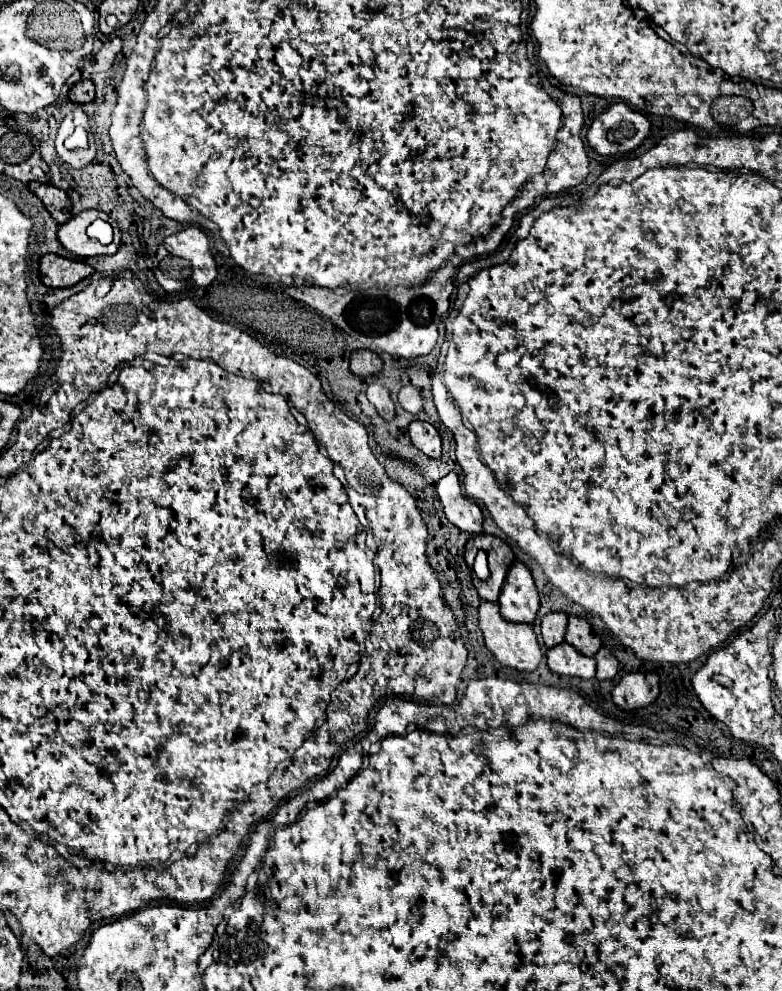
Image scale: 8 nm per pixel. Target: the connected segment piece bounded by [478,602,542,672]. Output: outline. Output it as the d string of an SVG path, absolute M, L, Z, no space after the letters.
M482 602L480 604L480 608L478 608L478 622L480 622L482 634L484 634L486 648L496 656L496 660L502 666L524 670L524 672L536 670L536 666L542 660L542 652L540 652L540 646L538 646L538 640L536 640L536 634L532 630L532 626L528 626L528 624L514 624L514 622L504 620L500 616L500 608L498 608L496 602Z

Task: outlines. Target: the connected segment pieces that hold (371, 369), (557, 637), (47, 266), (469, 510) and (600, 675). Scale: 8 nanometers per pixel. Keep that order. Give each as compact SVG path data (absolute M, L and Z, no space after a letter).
M354 350L350 356L350 370L360 378L370 378L382 370L382 360L372 350Z
M550 612L542 618L542 638L548 648L564 642L566 620L568 620L568 616L564 612Z
M44 254L40 258L40 280L48 288L66 288L74 286L82 278L90 276L94 270L80 262L80 260L68 260L58 254Z
M450 472L436 485L437 495L444 508L446 518L468 534L480 534L482 532L482 510L476 502L462 496L459 475Z
M602 646L596 652L594 660L596 660L596 678L598 680L612 680L616 676L618 660L612 656L612 652L606 646Z

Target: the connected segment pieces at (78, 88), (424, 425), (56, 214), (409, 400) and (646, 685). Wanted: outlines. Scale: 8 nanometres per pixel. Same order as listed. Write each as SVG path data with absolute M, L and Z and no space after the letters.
M86 78L86 80L76 82L76 84L70 88L68 98L70 98L72 102L76 102L76 104L92 102L92 100L94 100L94 84L92 84L92 80Z
M414 420L410 426L408 426L408 434L412 438L412 444L424 452L426 456L438 460L440 458L440 446L442 446L442 440L440 440L440 434L438 430L428 424L428 422L422 422L422 420Z
M30 182L28 188L42 200L46 210L50 212L50 216L58 224L64 224L64 222L68 222L72 218L70 198L66 196L66 192L62 192L60 188L52 186L52 184L42 184L42 182Z
M404 386L398 392L398 404L410 414L418 414L422 410L422 396L416 386Z
M654 672L624 674L612 690L612 700L622 710L638 710L655 702L660 693L659 676Z

